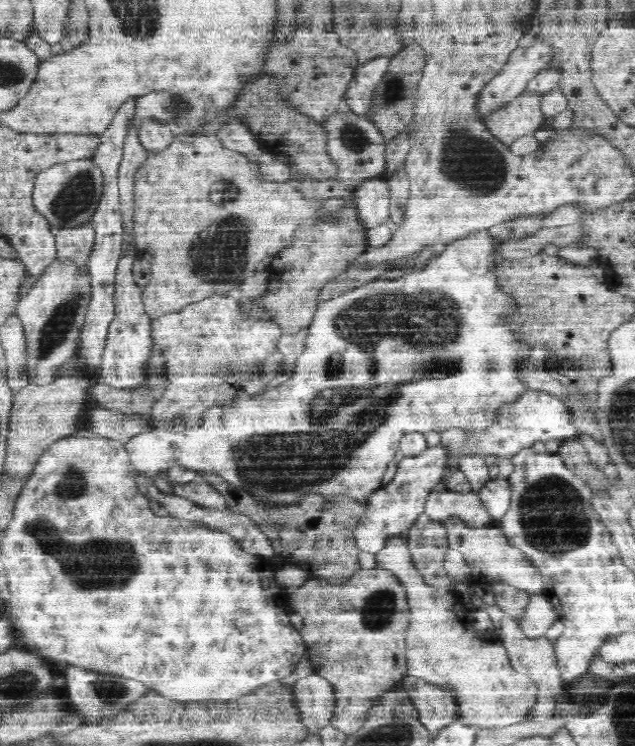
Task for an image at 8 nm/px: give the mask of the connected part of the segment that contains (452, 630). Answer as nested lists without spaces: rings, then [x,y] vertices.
[[[390,538],[375,559],[375,568],[392,573],[408,598],[410,620],[405,636],[407,674],[453,691],[459,706],[458,719],[466,724],[478,728],[500,728],[526,721],[530,708],[536,704],[536,683],[510,666],[503,643],[494,646],[492,638],[484,640],[486,636],[480,636],[482,632],[474,632],[468,620],[464,622],[464,618],[460,618],[462,613],[472,620],[476,616],[474,612],[467,611],[454,592],[450,594],[450,590],[442,590],[448,596],[438,598],[440,590],[426,584],[412,564],[407,538]]]

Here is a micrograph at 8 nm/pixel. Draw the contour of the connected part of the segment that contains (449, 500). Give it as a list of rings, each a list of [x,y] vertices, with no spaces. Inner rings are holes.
[[[439,488],[432,492],[422,513],[430,520],[446,526],[450,520],[457,520],[464,527],[479,529],[493,525],[485,512],[478,495],[472,492],[460,494]]]

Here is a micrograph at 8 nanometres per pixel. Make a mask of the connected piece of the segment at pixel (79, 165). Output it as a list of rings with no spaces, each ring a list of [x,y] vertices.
[[[92,157],[59,162],[38,173],[33,190],[33,205],[53,227],[66,229],[85,225],[96,212],[103,188],[103,172]]]

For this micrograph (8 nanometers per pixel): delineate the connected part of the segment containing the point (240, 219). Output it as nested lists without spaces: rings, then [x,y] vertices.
[[[175,130],[173,135],[172,143],[165,150],[145,149],[144,158],[134,170],[132,188],[136,254],[150,262],[152,270],[152,284],[144,286],[141,299],[147,315],[153,319],[212,295],[226,296],[246,278],[254,276],[266,256],[284,250],[294,230],[300,224],[312,224],[320,210],[300,197],[292,181],[264,180],[258,162],[224,147],[213,134],[188,135]]]

